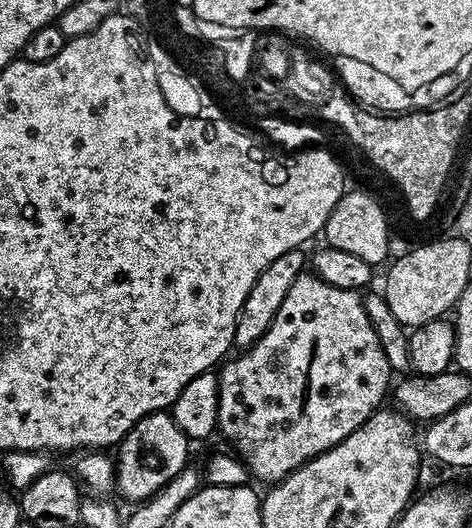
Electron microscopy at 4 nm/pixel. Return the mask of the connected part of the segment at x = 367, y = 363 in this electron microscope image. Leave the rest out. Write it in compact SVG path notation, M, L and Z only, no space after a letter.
M313 274L300 275L292 282L292 290L288 290L288 298L276 310L272 326L251 348L238 355L242 356L227 359L221 365L222 372L217 373L217 431L234 443L233 451L246 465L247 473L253 479L255 476L263 480L266 486L277 484L301 464L348 438L379 411L378 403L385 396L387 399L392 384L392 369L388 358L384 358L384 350L380 350L380 338L372 330L363 297L352 289L328 286L328 282Z

